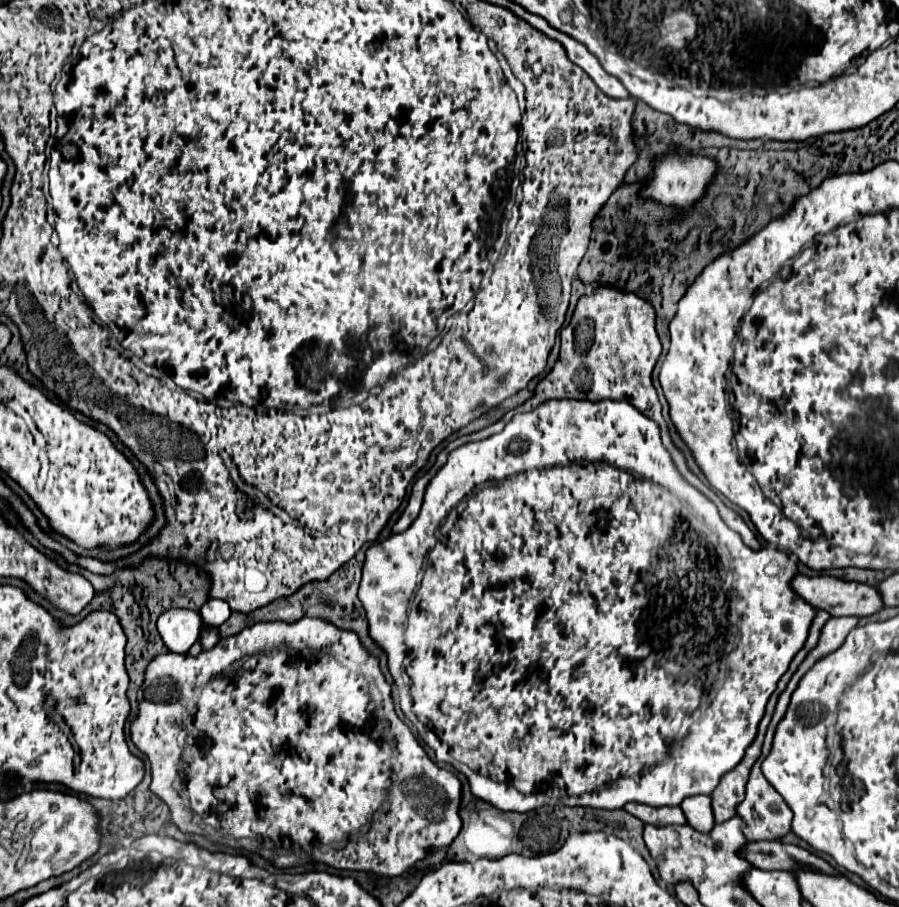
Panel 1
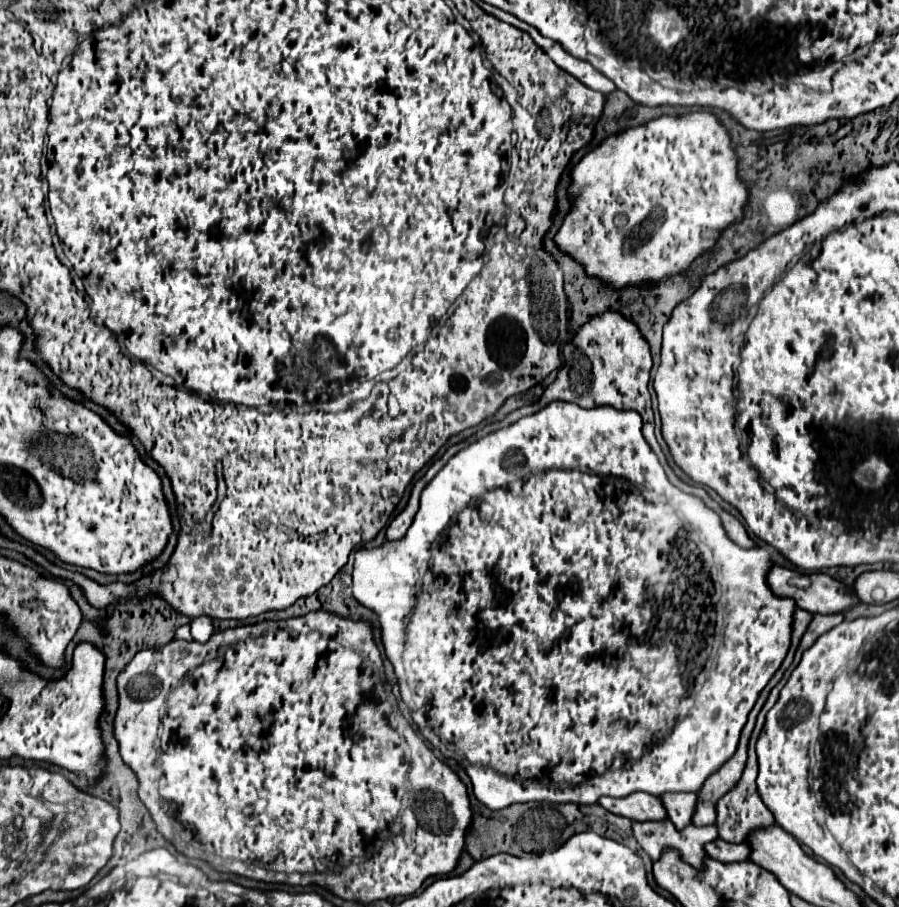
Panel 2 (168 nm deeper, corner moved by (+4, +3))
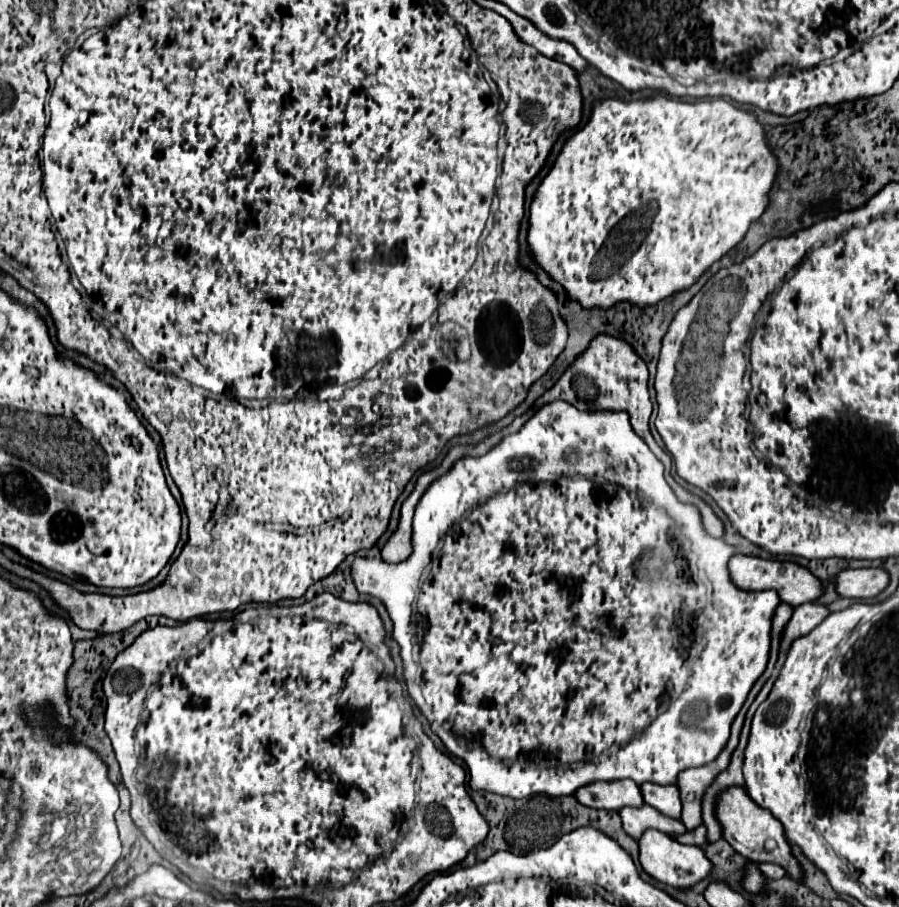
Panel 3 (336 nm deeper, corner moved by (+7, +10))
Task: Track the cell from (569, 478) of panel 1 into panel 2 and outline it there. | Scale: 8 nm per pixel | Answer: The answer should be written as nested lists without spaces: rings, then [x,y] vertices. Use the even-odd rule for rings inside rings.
[[[556,400],[540,412],[524,416],[454,454],[422,490],[420,510],[406,536],[356,552],[352,580],[354,598],[378,614],[384,652],[394,666],[402,700],[410,708],[410,716],[420,734],[440,750],[444,758],[456,760],[466,770],[474,786],[474,796],[484,806],[500,810],[516,802],[532,800],[590,806],[598,804],[600,796],[630,796],[632,792],[654,796],[666,792],[698,792],[706,778],[734,756],[742,726],[746,724],[758,694],[780,668],[790,648],[790,626],[794,624],[792,616],[796,602],[778,598],[770,590],[766,580],[770,568],[772,560],[764,548],[756,546],[744,550],[736,546],[722,530],[722,520],[714,510],[698,496],[686,494],[670,484],[658,456],[646,444],[638,412],[614,410],[614,406],[586,410],[578,404]],[[640,486],[646,490],[638,490]],[[684,536],[690,544],[674,544],[670,556],[670,543],[682,542]],[[662,580],[672,580],[672,584]],[[672,600],[682,600],[684,618],[672,616]],[[700,604],[704,608],[702,612],[696,610]],[[706,604],[713,604],[714,620],[706,612]],[[620,652],[622,660],[618,658]],[[612,656],[618,660],[612,662]]]

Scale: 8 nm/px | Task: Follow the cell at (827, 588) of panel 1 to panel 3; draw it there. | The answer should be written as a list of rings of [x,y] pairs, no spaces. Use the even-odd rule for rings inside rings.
[[[733,555],[733,559],[729,559],[727,563],[731,581],[743,589],[743,591],[765,591],[765,589],[773,589],[777,591],[779,599],[791,607],[797,607],[799,603],[807,603],[807,601],[815,601],[821,593],[823,593],[823,585],[821,581],[811,575],[809,569],[791,563],[791,561],[773,561],[773,559],[761,559],[761,557],[747,557],[747,555]]]

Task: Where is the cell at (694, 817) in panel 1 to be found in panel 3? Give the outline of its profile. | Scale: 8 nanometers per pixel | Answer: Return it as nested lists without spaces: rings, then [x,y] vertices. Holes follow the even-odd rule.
[[[643,783],[639,785],[643,801],[667,817],[679,819],[681,817],[681,801],[679,789],[675,785],[657,785],[657,783]]]

